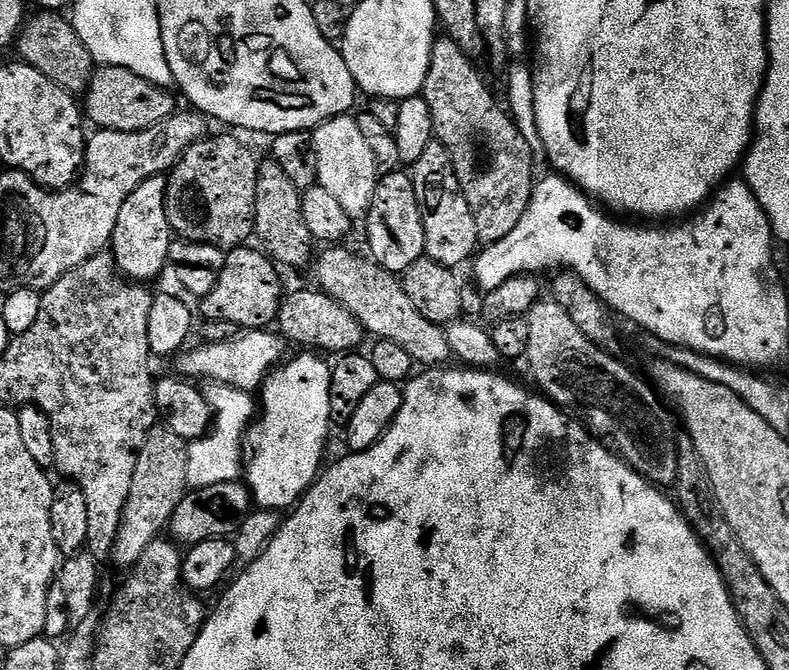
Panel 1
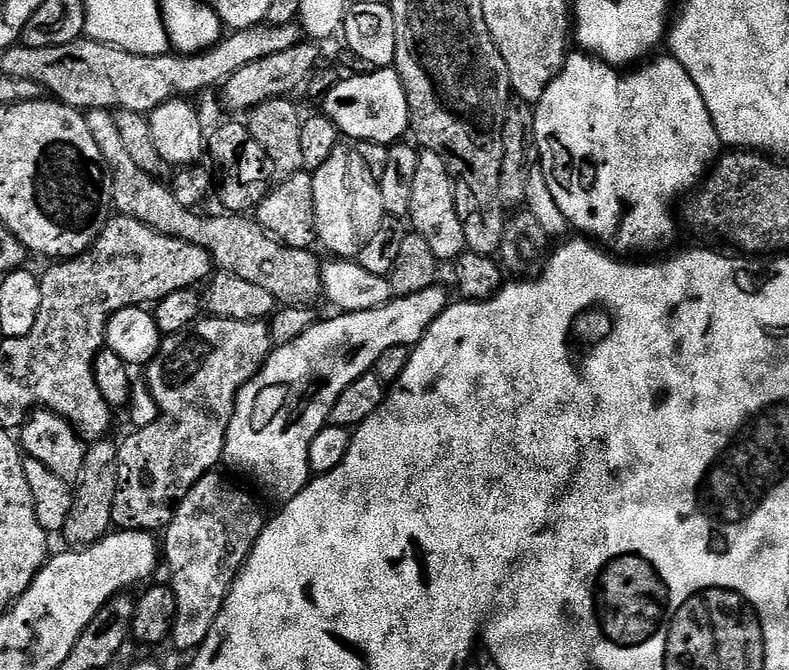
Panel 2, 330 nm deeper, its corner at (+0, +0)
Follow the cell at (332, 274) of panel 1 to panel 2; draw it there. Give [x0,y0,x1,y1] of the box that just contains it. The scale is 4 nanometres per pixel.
[86,108,322,306]

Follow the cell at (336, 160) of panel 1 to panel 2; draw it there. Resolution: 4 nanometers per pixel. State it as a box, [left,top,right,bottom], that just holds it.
[311,142,386,257]

